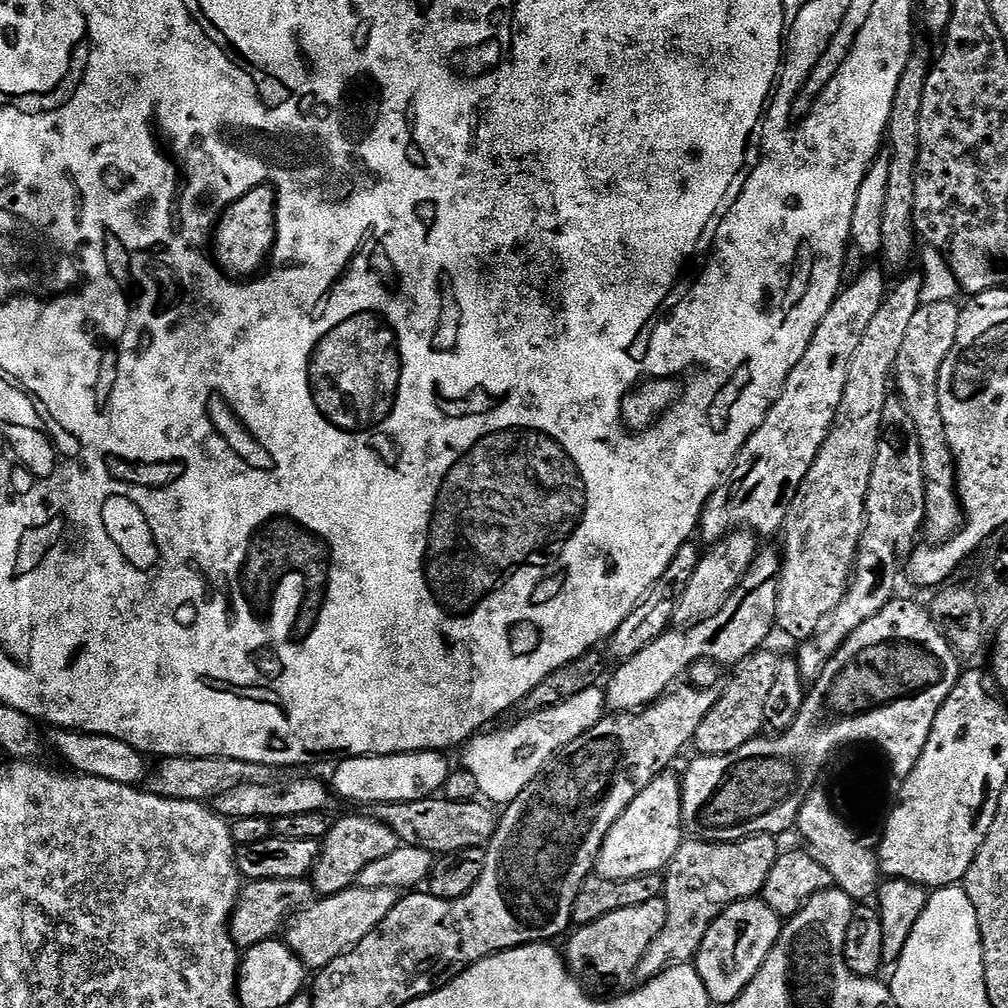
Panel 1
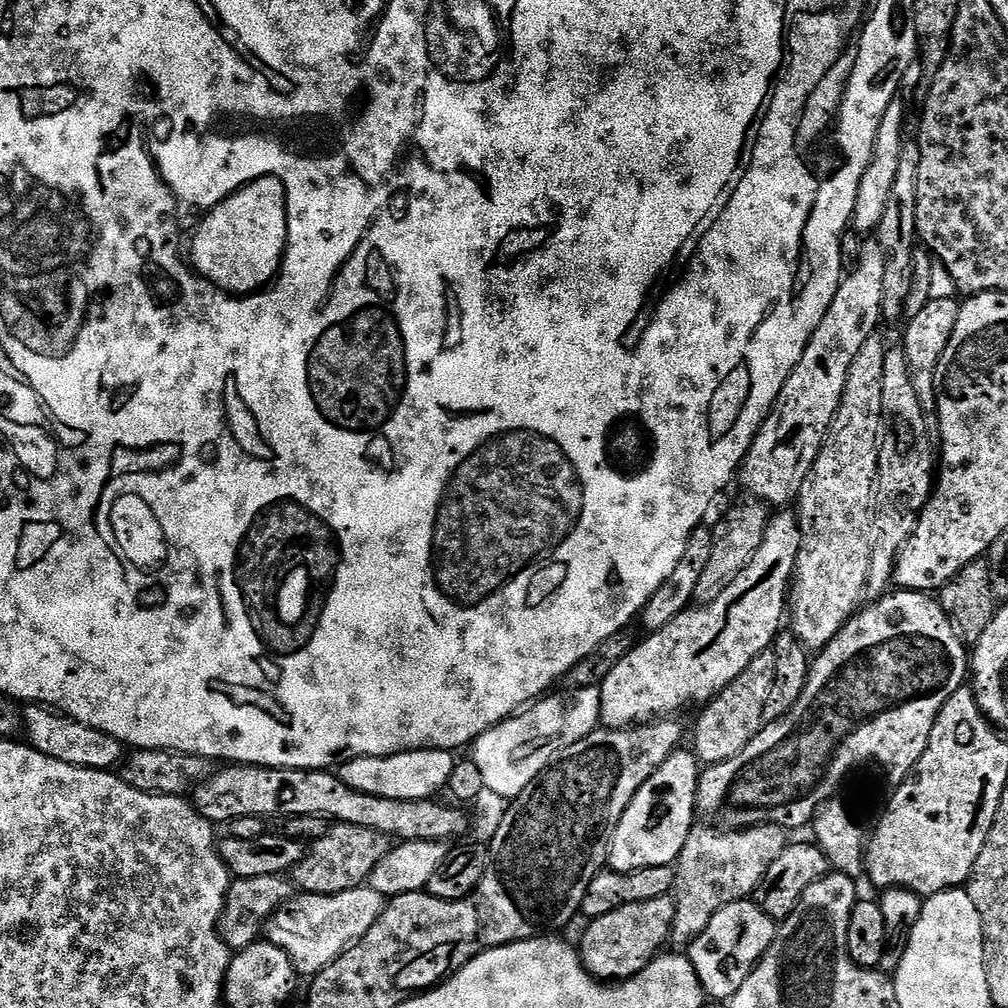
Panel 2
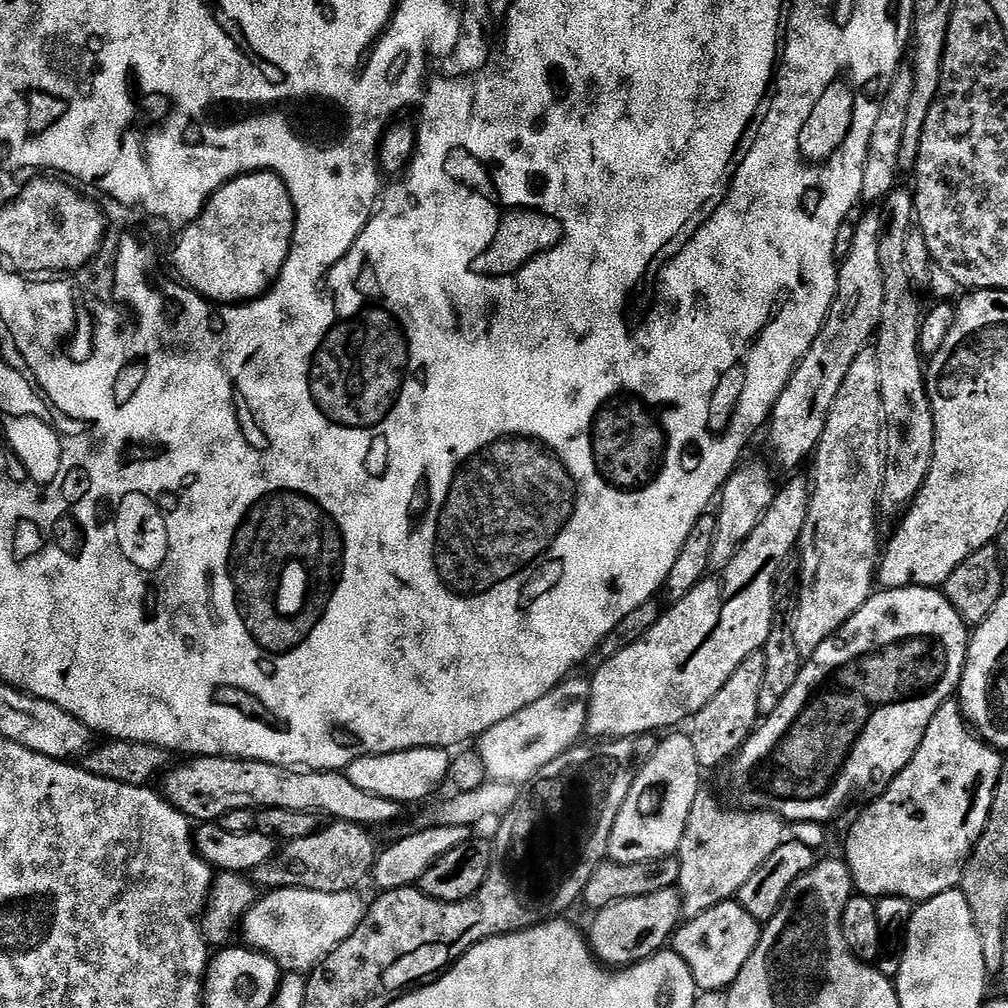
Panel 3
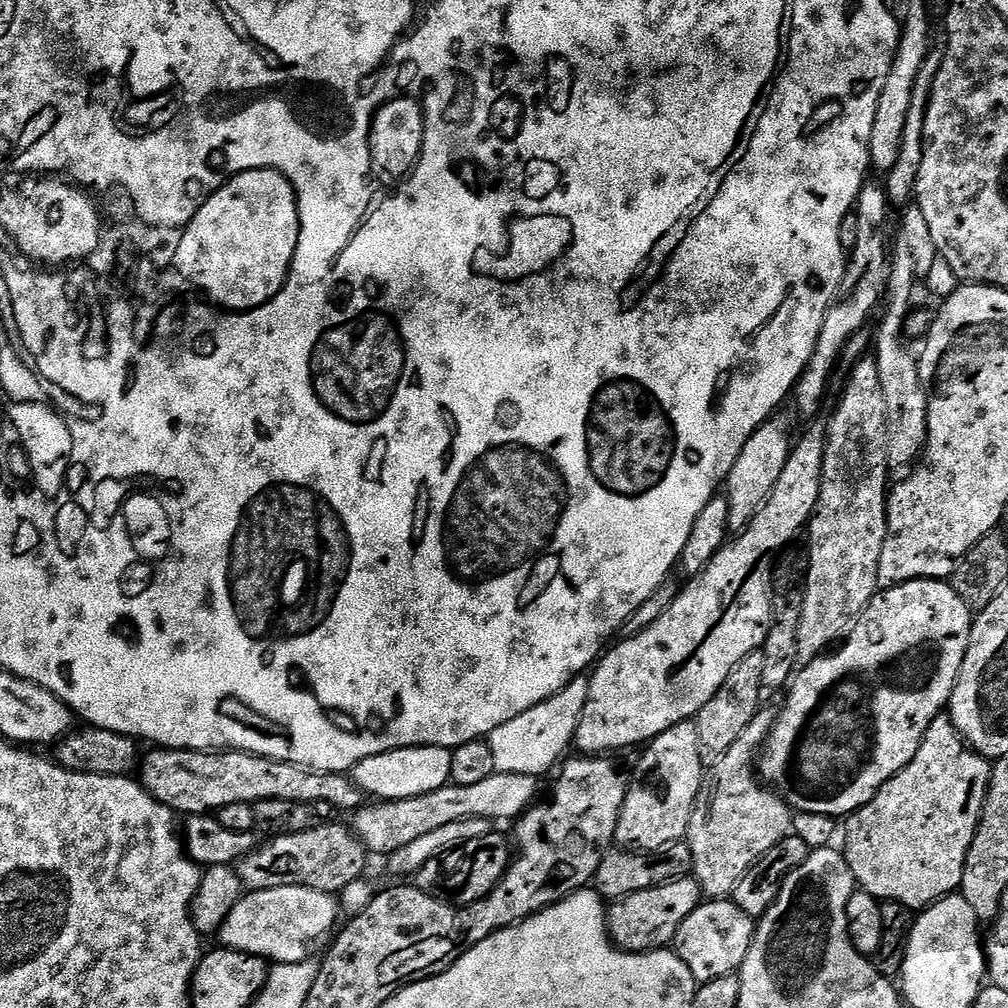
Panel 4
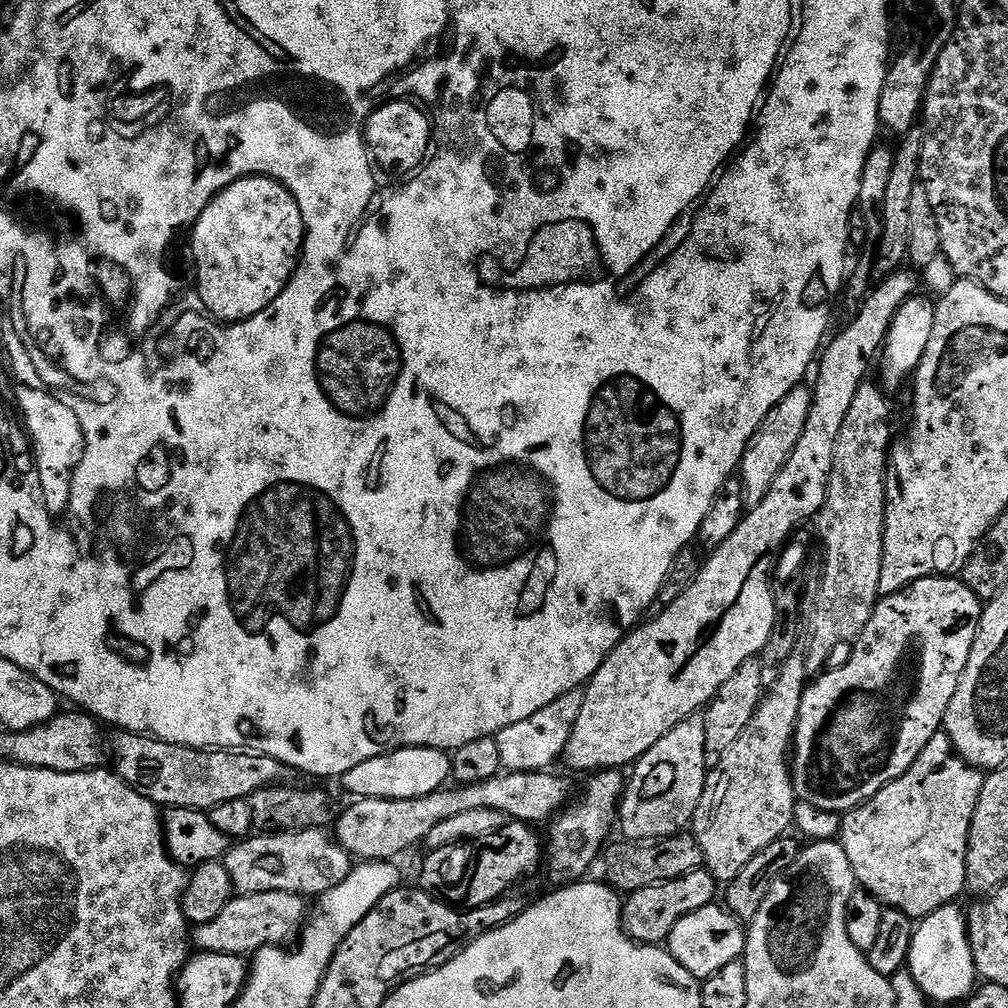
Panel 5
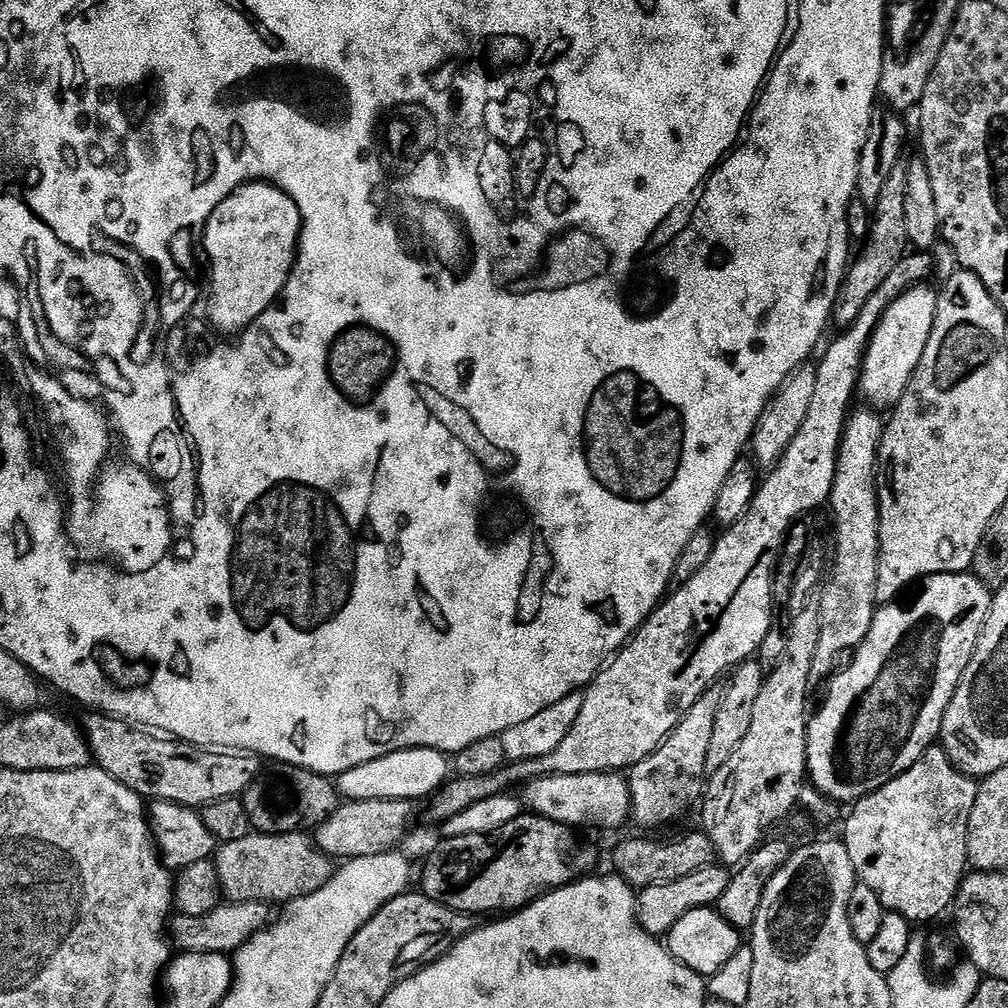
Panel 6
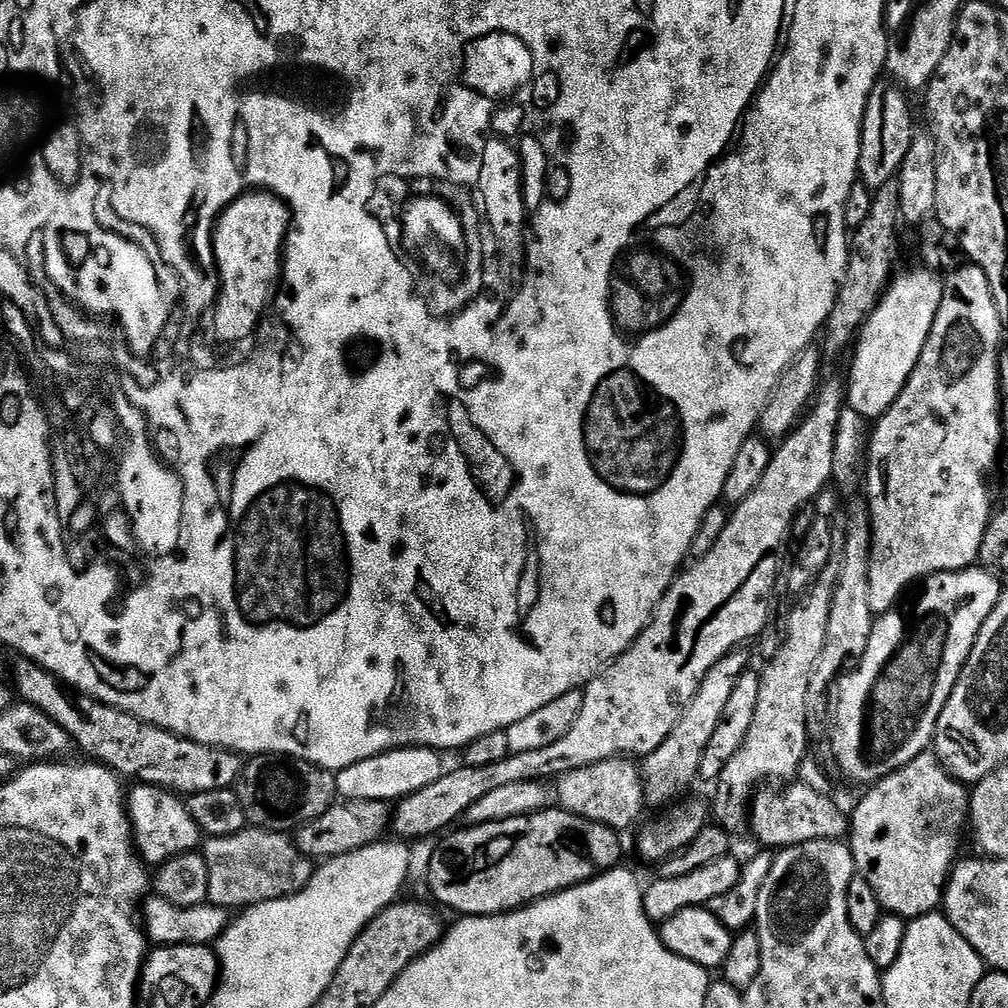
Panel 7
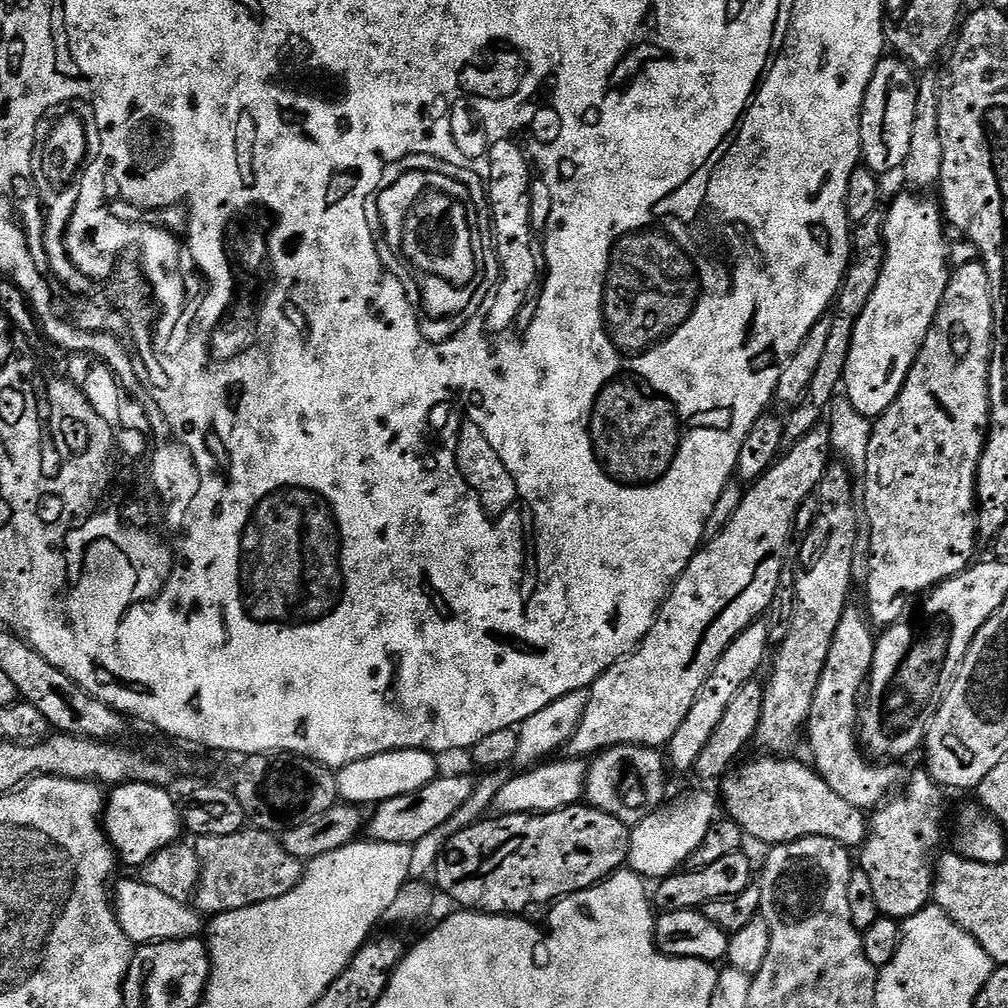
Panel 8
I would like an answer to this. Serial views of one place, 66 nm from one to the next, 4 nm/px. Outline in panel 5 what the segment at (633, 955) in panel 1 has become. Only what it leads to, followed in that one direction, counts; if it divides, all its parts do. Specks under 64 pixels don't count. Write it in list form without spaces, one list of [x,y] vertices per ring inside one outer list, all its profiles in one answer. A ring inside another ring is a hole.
[[[705,867],[682,878],[674,878],[661,884],[646,886],[637,892],[629,892],[622,904],[624,931],[638,944],[663,945],[667,941],[670,930],[674,930],[674,926],[678,926],[678,922],[682,922],[686,914],[694,914],[694,910],[702,910],[706,905],[713,903],[717,896],[718,882]]]

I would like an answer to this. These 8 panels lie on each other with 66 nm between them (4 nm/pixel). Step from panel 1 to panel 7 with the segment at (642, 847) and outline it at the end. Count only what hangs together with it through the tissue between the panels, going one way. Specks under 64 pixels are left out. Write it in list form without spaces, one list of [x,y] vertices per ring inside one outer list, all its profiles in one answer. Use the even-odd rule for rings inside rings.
[[[744,650],[734,651],[719,660],[710,670],[710,674],[702,680],[702,686],[698,686],[698,694],[694,694],[678,726],[670,730],[670,738],[666,738],[666,742],[662,742],[658,750],[643,757],[644,798],[649,805],[671,805],[687,793],[684,791],[692,783],[697,783],[702,766],[702,756],[706,754],[706,746],[710,746],[710,738],[713,737],[718,722],[722,722],[722,713],[726,711],[726,702],[730,699],[734,686],[738,686],[738,678],[744,672],[749,671],[749,668],[748,656]]]

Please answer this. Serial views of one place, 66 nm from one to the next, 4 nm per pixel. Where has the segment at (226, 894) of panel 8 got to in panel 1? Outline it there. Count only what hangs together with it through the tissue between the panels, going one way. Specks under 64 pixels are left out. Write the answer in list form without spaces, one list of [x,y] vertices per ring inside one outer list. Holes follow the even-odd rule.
[[[370,814],[365,816],[344,816],[333,826],[320,846],[320,857],[314,867],[310,883],[321,897],[333,896],[353,887],[359,881],[362,870],[370,866],[370,862],[378,862],[378,858],[386,858],[386,854],[394,854],[401,842],[390,826]]]

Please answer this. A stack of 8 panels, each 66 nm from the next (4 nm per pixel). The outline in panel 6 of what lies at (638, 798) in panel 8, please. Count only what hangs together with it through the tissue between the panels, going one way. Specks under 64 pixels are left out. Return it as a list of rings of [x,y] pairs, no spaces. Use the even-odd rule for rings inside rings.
[[[595,772],[594,774],[558,774],[557,776],[543,776],[537,780],[529,780],[523,785],[522,800],[528,804],[537,816],[545,816],[559,824],[577,826],[585,824],[588,828],[620,828],[629,823],[632,815],[632,791],[628,788],[628,780],[620,772]]]

